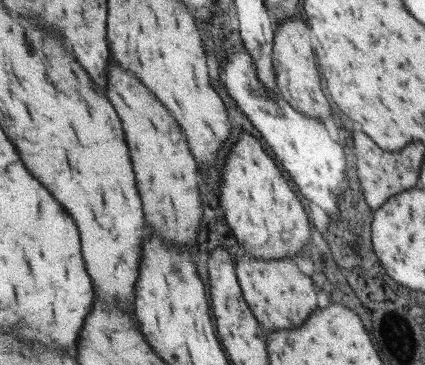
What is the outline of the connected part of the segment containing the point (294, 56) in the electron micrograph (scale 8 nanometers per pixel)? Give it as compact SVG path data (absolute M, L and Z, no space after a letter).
M291 16L290 19L276 24L272 56L277 74L276 88L282 98L300 114L317 118L325 123L332 112L326 96L322 94L322 84L320 84L322 80L316 70L310 30L302 20L294 20L294 16Z

